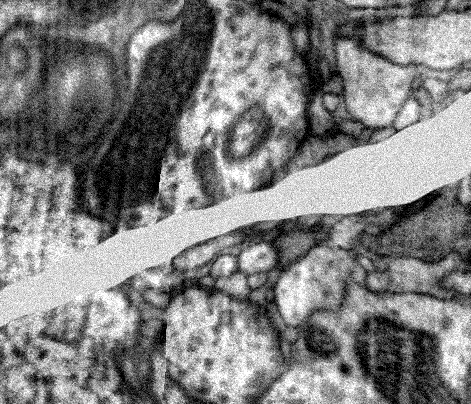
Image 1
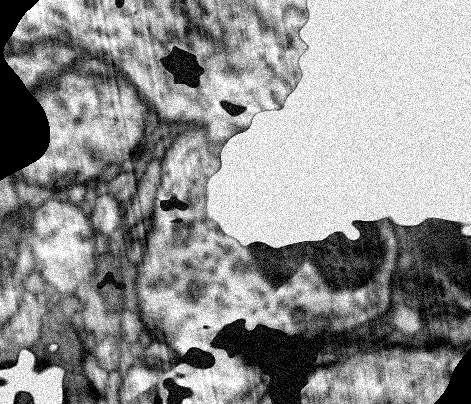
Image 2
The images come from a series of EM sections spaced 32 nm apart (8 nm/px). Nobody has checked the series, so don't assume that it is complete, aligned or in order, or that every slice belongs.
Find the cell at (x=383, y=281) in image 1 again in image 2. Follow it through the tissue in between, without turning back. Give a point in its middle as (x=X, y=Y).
(x=34, y=285)

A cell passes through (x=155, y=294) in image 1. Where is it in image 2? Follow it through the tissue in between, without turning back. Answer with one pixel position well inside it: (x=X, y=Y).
(x=158, y=150)

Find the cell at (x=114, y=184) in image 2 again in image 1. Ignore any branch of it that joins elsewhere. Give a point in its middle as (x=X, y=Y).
(x=224, y=266)

